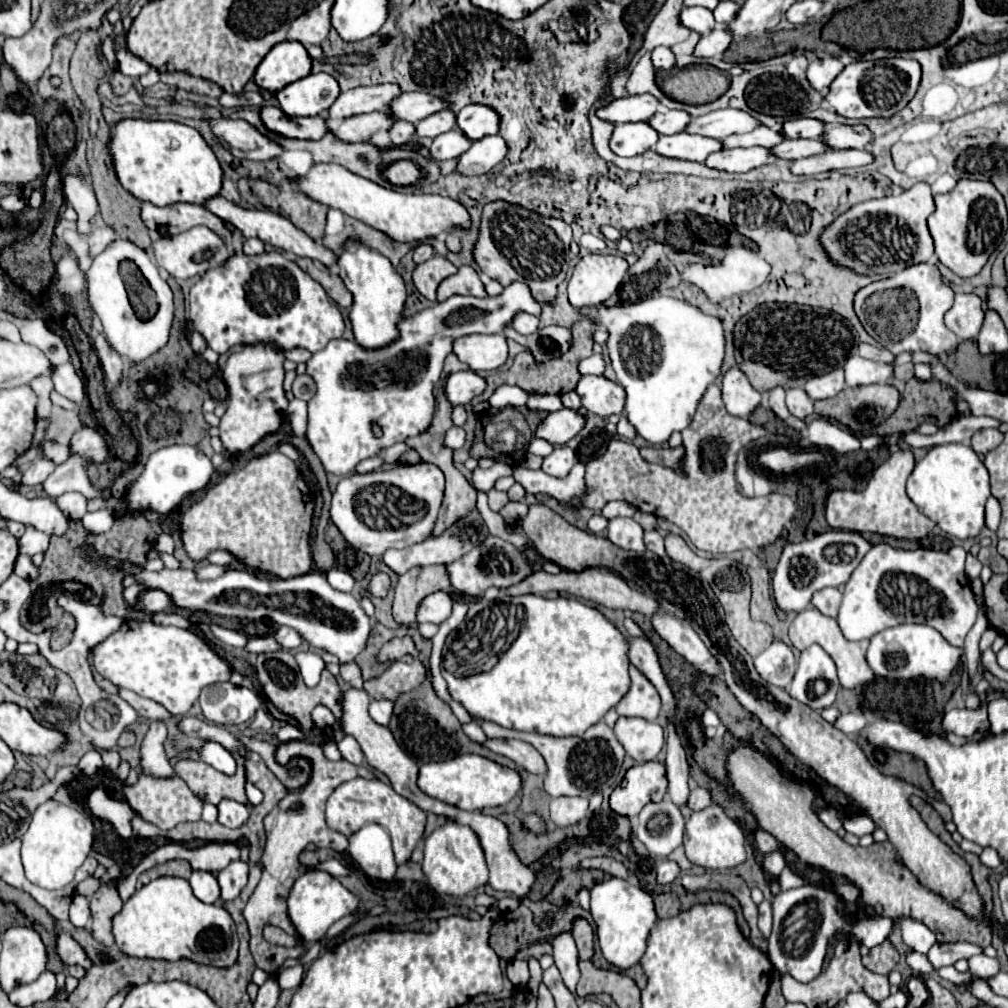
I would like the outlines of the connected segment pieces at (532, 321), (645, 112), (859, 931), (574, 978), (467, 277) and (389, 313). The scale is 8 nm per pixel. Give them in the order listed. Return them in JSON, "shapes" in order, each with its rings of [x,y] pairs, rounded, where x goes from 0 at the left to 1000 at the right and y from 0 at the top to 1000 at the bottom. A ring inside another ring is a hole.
{"shapes":[[[[515,311],[509,318],[509,326],[517,332],[527,332],[535,326],[535,314],[527,314],[525,311]]],[[[630,94],[610,98],[608,102],[592,108],[592,114],[606,122],[624,122],[624,120],[644,120],[654,106],[654,98],[648,94]]],[[[862,910],[862,912],[854,912],[846,918],[844,928],[858,939],[868,939],[872,936],[876,936],[884,922],[886,922],[886,912],[884,910]]],[[[559,924],[549,930],[549,951],[553,961],[557,963],[557,969],[563,977],[563,981],[568,985],[570,977],[574,973],[574,959],[572,959],[572,939],[568,934],[568,928],[564,924]]],[[[455,265],[455,269],[443,277],[439,277],[436,281],[434,287],[434,299],[441,299],[447,293],[469,293],[469,295],[481,295],[481,287],[479,281],[475,277],[475,273],[471,271],[469,265]]],[[[346,239],[344,243],[356,243],[354,249],[340,249],[336,253],[336,275],[350,293],[350,303],[346,309],[348,324],[354,342],[360,346],[378,346],[388,342],[396,334],[394,320],[400,316],[402,307],[402,281],[398,273],[388,265],[386,257],[378,251],[364,247],[358,241]]]]}

